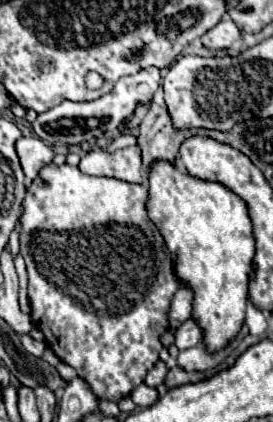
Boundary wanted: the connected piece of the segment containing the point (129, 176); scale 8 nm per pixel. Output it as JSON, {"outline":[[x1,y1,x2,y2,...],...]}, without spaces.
{"outline":[[138,145,118,149,114,153,108,153,106,149,92,149,80,159,78,167,84,175,104,175,128,183,144,183,142,155]]}

